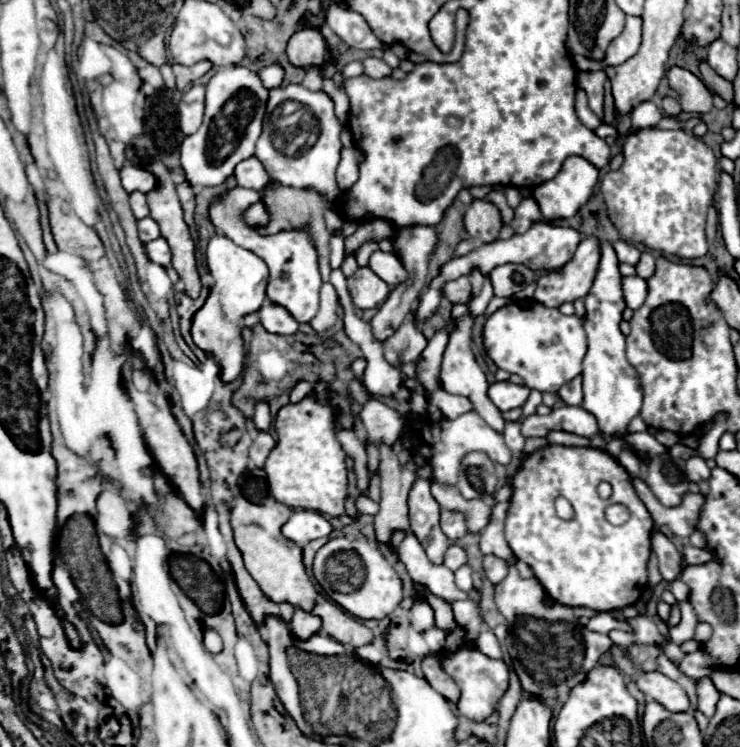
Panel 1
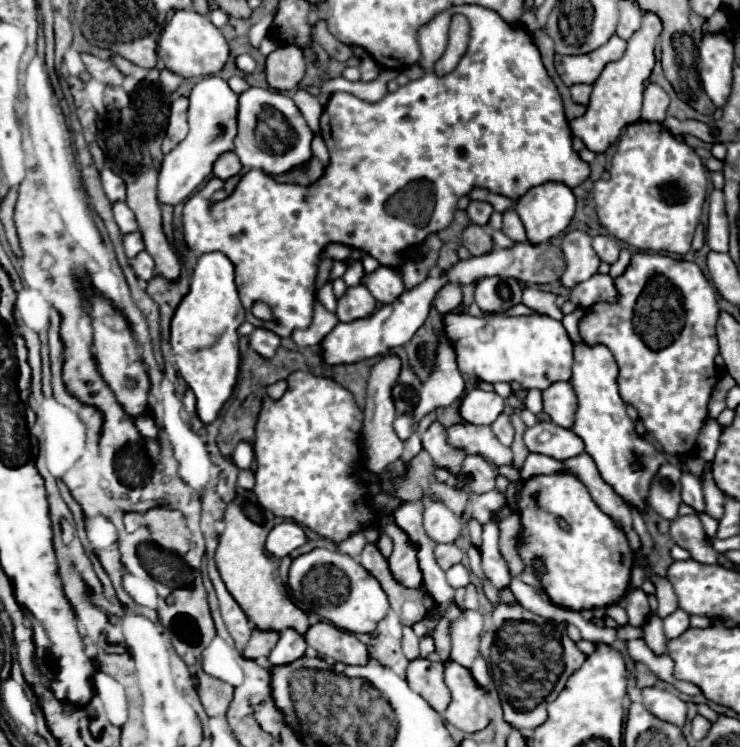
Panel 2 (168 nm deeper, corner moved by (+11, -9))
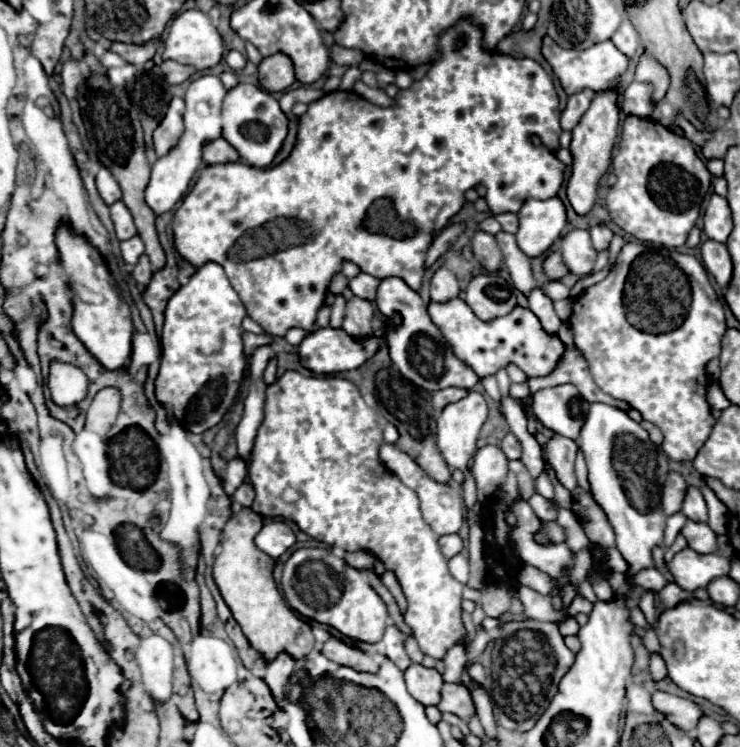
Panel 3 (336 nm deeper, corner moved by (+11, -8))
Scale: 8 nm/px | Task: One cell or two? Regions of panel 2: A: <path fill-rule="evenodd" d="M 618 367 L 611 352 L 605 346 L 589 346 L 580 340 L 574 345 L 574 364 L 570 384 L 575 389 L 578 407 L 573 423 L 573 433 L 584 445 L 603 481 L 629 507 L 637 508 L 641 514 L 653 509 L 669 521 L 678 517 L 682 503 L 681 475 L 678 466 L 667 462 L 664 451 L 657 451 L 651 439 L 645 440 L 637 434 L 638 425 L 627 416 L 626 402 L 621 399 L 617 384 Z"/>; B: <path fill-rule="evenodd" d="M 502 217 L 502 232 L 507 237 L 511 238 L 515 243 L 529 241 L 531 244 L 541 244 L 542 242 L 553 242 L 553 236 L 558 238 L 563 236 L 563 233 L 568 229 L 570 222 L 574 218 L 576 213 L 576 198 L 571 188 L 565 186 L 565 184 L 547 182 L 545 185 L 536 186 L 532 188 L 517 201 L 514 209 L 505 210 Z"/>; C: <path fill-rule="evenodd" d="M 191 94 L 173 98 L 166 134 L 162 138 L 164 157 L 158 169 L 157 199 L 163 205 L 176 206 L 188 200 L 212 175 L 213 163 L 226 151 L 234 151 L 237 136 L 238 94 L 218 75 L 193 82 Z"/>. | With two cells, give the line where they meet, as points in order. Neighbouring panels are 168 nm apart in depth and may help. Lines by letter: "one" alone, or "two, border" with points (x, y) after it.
A: two, border (666, 462), (656, 471), (651, 479), (646, 500), (646, 504), (649, 507)
B: two, border (514, 208), (524, 227), (527, 240)
C: two, border (186, 94), (189, 101), (187, 107), (187, 133), (183, 139), (164, 155)

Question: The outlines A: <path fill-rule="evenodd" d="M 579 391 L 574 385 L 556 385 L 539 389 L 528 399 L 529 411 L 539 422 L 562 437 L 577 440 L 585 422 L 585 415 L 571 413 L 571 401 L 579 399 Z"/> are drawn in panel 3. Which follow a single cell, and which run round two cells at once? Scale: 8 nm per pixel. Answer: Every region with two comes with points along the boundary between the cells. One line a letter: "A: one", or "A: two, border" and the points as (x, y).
A: one

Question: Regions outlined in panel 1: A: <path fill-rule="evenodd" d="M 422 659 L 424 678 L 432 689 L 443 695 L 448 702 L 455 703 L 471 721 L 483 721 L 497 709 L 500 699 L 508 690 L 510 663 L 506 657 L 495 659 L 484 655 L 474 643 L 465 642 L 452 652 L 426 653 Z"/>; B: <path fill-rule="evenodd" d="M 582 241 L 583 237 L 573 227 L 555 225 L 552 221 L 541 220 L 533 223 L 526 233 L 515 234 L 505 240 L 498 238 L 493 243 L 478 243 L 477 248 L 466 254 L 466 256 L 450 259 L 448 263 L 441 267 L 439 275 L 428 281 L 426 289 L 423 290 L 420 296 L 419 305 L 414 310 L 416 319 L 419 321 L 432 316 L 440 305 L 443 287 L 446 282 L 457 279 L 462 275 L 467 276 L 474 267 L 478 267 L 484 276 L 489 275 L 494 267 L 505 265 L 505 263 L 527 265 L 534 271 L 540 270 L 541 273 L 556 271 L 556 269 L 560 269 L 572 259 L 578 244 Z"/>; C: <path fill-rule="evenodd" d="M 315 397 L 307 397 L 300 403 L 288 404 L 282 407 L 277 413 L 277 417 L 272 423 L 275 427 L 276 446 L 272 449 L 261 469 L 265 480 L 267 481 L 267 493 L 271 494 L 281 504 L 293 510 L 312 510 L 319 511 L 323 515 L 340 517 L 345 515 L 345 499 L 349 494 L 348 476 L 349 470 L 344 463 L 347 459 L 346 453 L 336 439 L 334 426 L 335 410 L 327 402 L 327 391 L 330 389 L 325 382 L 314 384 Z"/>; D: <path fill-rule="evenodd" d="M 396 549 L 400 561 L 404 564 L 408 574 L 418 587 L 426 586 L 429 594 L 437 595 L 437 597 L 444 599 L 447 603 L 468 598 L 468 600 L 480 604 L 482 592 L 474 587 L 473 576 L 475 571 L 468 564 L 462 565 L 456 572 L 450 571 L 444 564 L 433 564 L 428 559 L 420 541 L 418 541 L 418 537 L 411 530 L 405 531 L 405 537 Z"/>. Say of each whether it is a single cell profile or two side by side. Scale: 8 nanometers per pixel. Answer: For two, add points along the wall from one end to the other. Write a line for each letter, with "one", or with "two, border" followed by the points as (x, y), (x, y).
A: two, border (424, 658), (433, 655), (458, 687), (460, 696), (457, 704)
B: one
C: one
D: two, border (454, 572), (455, 584), (468, 597)

